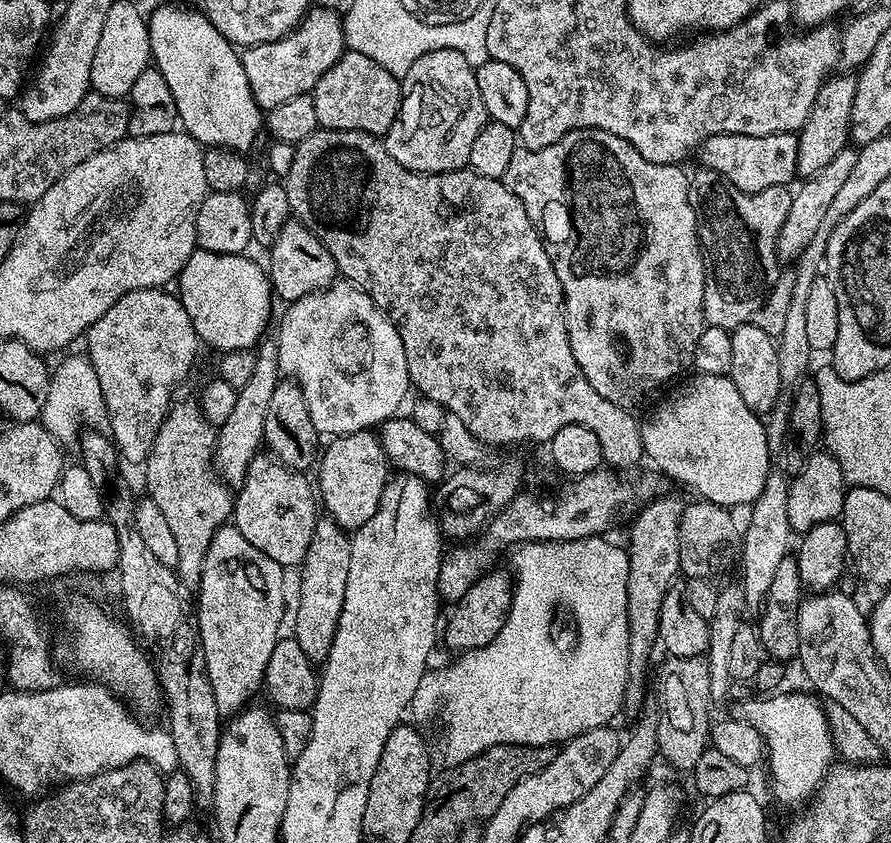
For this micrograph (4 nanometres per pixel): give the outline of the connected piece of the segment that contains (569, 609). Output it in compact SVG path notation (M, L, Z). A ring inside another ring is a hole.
M603 535L587 536L581 540L539 540L533 544L521 544L511 553L511 575L514 577L512 585L512 605L508 611L506 622L502 630L486 646L465 651L460 665L452 672L452 692L443 696L440 692L427 692L427 687L420 687L416 692L414 708L420 712L432 712L440 708L440 716L444 719L444 741L440 744L440 752L449 761L449 765L465 764L470 758L490 750L490 746L503 744L529 744L542 746L543 744L563 745L582 735L586 730L602 728L613 723L616 715L621 715L624 707L624 691L628 677L628 659L630 658L630 630L628 629L628 579L630 578L630 562L627 551L610 541L604 540Z

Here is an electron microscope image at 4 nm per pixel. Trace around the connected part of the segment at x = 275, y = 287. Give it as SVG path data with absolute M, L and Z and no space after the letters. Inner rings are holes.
M290 218L284 223L267 256L266 271L268 279L272 281L272 291L279 299L281 296L284 302L297 300L311 292L320 292L324 288L331 288L338 276L330 250L326 250L326 246L318 242L316 235L295 218Z

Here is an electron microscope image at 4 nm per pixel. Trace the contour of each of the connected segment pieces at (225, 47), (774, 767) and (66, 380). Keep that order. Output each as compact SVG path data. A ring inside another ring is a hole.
M160 4L147 17L150 46L154 67L166 78L170 86L170 94L174 94L176 115L183 131L208 148L226 148L241 154L256 144L266 120L262 109L250 94L250 82L246 82L246 70L240 61L241 53L237 51L231 40L226 39L215 26L210 23L203 11L183 8L180 4Z
M786 691L767 695L768 704L751 706L746 720L757 728L764 739L773 794L784 804L800 804L804 799L805 803L824 783L834 764L834 749L824 713L825 705L815 695Z
M87 355L66 357L54 368L51 377L50 394L46 394L42 423L45 430L55 440L59 440L61 445L68 446L71 440L73 443L85 426L100 426L107 421L108 411L102 398L102 386L98 386L98 374L94 372L94 366Z

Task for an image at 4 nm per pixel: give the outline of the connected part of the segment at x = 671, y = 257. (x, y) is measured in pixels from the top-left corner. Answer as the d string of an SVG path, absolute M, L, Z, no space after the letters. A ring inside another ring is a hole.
M579 128L568 132L558 142L546 146L542 150L530 150L517 147L514 158L510 158L510 166L506 166L503 182L515 194L522 206L526 206L526 214L538 221L548 251L552 253L552 261L556 267L558 278L564 291L564 314L568 321L568 337L570 350L574 350L574 360L586 374L586 382L602 394L609 402L631 409L632 400L640 400L647 392L660 388L671 382L675 376L683 377L687 368L693 367L694 350L698 346L698 338L706 326L704 319L704 255L700 252L700 239L696 233L696 215L688 197L689 173L678 164L655 164L646 162L634 146L630 146L622 138L597 128Z

